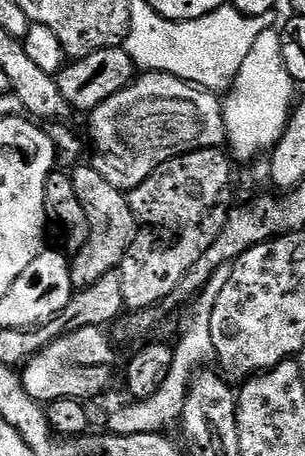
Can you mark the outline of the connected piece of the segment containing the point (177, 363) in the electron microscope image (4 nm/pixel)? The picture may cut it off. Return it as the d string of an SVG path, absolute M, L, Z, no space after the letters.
M231 268L216 269L211 275L211 279L206 283L196 298L197 306L193 309L193 314L189 317L189 322L185 325L185 330L181 333L181 338L175 341L173 351L173 362L171 372L167 374L167 380L163 387L155 391L145 401L129 403L122 409L117 409L109 417L109 433L115 435L135 435L136 433L165 433L173 424L175 426L182 420L184 411L184 401L188 397L190 381L202 367L208 366L214 360L213 344L211 343L211 311L215 307L215 299L219 299L219 291L223 291L227 279L231 279Z

